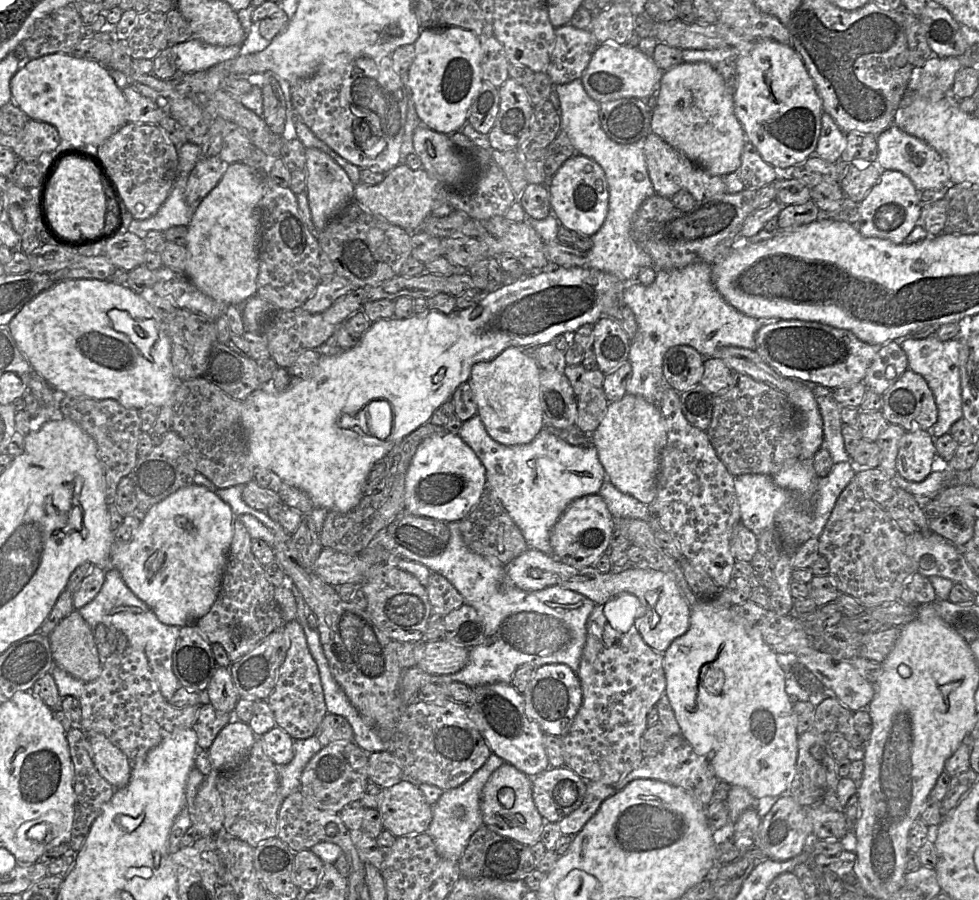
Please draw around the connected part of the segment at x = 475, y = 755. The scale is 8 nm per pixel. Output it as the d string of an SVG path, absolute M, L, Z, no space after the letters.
M444 699L428 703L417 701L405 707L390 739L403 779L416 784L431 784L443 791L467 781L488 760L492 751L470 718L468 705Z

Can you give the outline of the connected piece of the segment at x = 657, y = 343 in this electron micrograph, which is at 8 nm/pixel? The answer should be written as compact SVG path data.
M696 263L676 270L657 270L655 281L648 286L639 282L625 283L622 301L632 310L638 326L634 338L630 341L628 361L632 367L632 375L626 392L656 404L661 387L668 386L663 374L663 361L668 349L687 345L705 358L714 358L717 349L728 346L755 351L755 337L763 326L762 320L741 313L724 300L713 284L712 265L707 263Z

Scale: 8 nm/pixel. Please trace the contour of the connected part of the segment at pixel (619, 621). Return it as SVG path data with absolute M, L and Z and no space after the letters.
M619 594L604 604L604 615L617 631L626 633L645 614L639 599L632 594Z

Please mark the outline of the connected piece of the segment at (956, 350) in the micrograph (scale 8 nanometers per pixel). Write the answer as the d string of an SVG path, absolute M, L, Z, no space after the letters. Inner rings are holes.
M936 335L925 339L906 337L900 341L908 358L908 369L920 374L933 391L938 408L938 420L931 429L935 439L949 433L951 426L963 417L960 376L960 338L940 341Z

